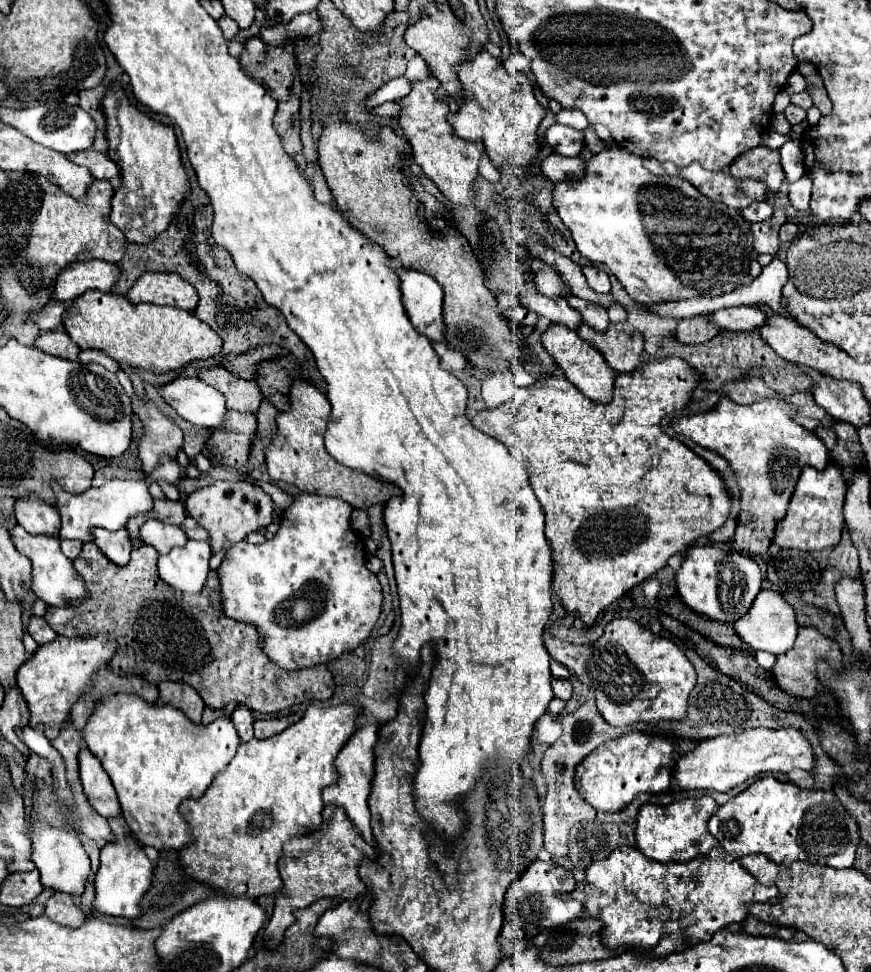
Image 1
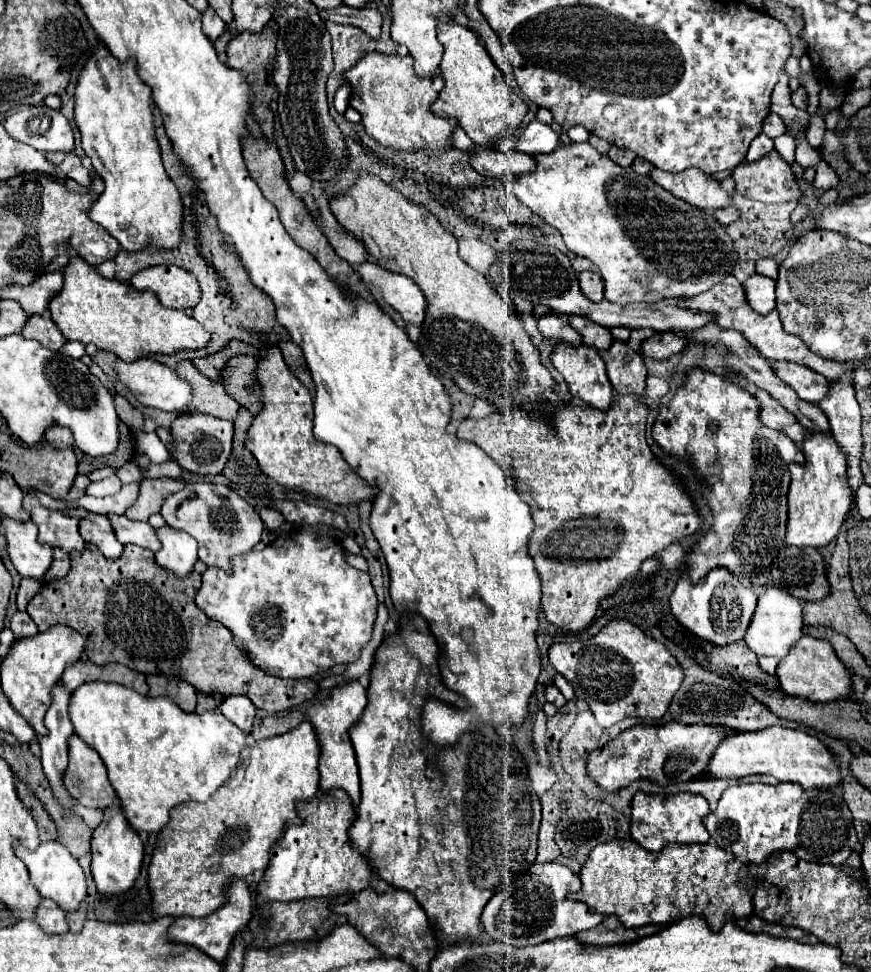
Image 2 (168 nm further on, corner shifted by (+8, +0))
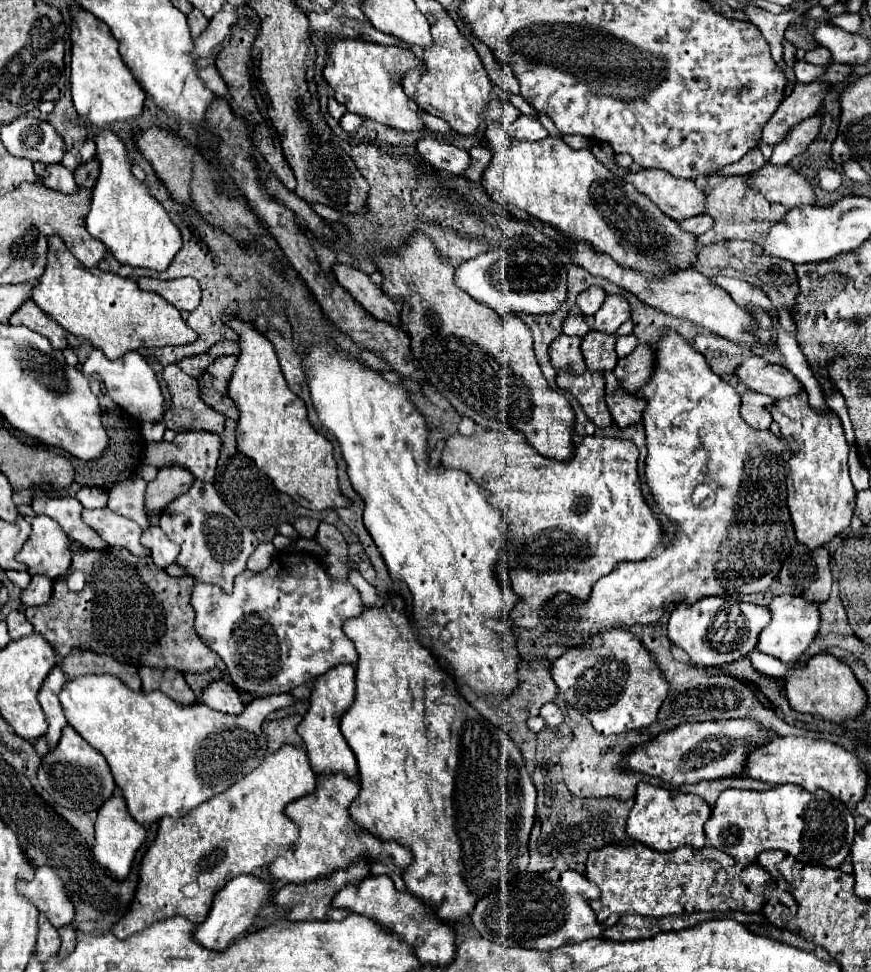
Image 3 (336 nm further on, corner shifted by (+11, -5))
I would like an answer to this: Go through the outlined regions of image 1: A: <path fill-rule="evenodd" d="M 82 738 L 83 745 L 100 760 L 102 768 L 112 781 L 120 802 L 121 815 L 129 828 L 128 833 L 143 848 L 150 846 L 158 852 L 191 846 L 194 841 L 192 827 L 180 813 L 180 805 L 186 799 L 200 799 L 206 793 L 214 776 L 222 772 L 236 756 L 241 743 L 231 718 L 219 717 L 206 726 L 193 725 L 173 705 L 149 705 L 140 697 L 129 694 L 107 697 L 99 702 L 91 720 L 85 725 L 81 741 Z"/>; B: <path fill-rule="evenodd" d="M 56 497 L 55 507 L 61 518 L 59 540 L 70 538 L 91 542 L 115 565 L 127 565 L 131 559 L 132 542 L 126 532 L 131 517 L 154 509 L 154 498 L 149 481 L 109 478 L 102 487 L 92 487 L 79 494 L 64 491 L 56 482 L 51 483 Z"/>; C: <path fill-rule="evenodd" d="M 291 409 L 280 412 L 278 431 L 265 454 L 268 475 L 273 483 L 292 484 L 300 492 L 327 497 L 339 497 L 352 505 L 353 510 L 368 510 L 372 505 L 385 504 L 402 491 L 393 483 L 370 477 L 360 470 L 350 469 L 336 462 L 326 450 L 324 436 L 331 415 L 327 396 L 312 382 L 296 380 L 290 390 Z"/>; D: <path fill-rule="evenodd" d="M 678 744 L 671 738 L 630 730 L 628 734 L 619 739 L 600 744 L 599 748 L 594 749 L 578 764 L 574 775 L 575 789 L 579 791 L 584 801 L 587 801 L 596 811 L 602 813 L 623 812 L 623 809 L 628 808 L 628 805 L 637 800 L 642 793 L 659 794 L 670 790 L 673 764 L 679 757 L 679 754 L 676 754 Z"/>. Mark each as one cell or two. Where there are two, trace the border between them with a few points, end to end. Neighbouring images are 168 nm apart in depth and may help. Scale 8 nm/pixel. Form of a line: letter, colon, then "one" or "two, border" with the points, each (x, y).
A: one
B: two, border (124, 528), (109, 530), (103, 527), (94, 527), (90, 531), (92, 540)
C: one
D: one

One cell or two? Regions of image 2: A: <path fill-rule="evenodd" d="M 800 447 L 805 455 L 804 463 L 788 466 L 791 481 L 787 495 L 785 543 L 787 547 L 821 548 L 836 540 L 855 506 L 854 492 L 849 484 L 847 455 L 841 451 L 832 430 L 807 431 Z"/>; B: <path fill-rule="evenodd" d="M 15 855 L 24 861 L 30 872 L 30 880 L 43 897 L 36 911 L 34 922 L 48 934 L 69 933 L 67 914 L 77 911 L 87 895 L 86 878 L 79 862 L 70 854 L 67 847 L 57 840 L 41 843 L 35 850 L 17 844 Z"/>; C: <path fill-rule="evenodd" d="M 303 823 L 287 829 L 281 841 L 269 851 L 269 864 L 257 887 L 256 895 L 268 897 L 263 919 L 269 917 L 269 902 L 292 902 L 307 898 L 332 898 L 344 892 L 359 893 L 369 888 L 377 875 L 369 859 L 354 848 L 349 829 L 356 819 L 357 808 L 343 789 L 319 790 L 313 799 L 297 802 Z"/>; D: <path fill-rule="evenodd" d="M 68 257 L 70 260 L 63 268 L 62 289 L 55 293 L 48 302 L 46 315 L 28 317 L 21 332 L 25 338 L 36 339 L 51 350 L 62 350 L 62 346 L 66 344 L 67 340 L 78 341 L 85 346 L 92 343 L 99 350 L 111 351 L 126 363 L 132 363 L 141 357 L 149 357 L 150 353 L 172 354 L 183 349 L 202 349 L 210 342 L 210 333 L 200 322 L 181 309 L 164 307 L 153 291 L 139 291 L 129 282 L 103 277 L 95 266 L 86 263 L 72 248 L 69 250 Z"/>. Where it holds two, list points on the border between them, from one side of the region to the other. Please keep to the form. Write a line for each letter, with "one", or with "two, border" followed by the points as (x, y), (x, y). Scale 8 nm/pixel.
A: one
B: two, border (43, 898), (53, 900), (66, 914)
C: one
D: two, border (47, 313), (57, 327), (66, 340)

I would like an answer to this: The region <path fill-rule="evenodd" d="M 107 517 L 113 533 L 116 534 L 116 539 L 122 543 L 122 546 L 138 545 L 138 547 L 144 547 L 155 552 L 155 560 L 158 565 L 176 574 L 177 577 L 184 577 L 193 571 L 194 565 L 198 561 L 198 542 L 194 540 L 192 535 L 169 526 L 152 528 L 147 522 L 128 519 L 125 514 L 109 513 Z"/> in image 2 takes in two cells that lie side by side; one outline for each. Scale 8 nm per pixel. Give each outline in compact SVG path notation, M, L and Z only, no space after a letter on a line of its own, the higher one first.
M109 513L107 517L113 533L116 534L116 539L122 543L122 546L138 545L138 547L144 547L153 552L161 549L155 528L152 528L147 522L132 521L125 514Z
M165 526L155 528L161 549L155 551L155 560L164 569L184 577L193 571L198 561L198 542L192 535Z

